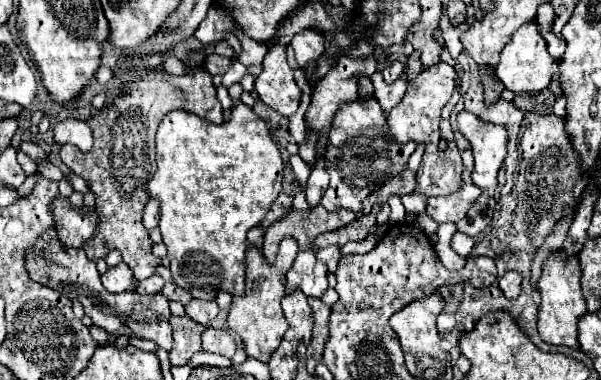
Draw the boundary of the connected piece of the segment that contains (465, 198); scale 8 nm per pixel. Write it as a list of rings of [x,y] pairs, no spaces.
[[[463,184],[455,194],[427,198],[427,214],[437,222],[459,222],[467,216],[469,208],[479,198],[481,188],[475,184]]]

